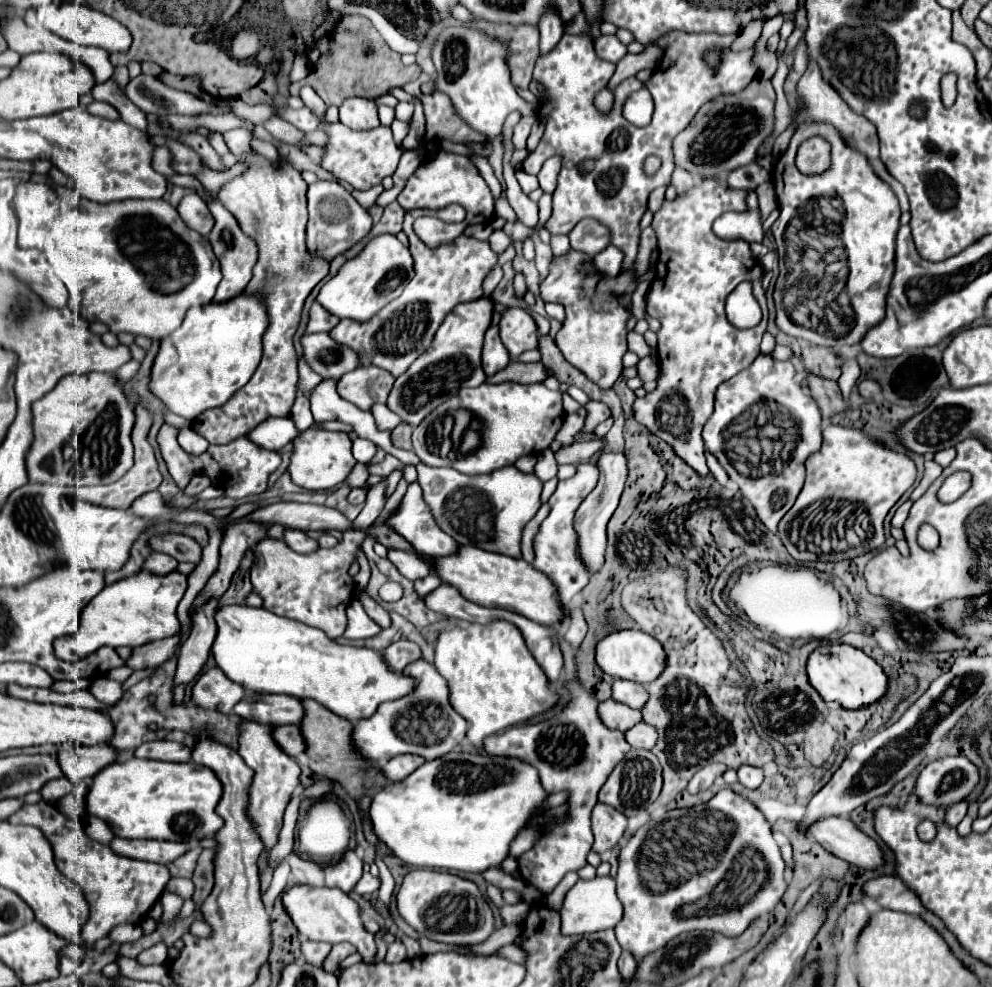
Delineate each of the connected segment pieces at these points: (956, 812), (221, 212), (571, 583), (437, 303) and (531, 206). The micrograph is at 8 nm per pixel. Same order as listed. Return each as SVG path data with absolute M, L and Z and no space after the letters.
M955 802L953 806L949 806L949 810L945 814L945 822L949 826L957 826L963 820L963 816L967 814L967 804L969 802Z
M221 202L209 204L209 210L211 210L213 218L215 218L215 228L211 230L211 234L209 234L207 240L209 240L211 246L213 246L213 252L215 252L217 260L219 260L219 264L221 264L221 274L223 274L223 280L221 280L221 284L219 284L219 290L217 290L215 298L213 298L213 302L223 304L223 302L229 302L229 300L237 298L239 294L243 294L245 286L249 284L249 280L251 280L251 270L253 270L253 266L255 266L255 262L257 262L257 244L253 242L253 238L249 238L249 236L239 228L237 220L231 216L229 210L225 210L225 208L221 206Z
M581 462L581 464L577 464L575 476L571 476L567 480L559 480L555 492L549 498L551 512L543 520L541 530L539 530L537 538L535 538L535 562L533 562L533 568L543 572L545 576L549 576L553 586L557 586L557 594L561 594L561 602L565 602L565 610L569 608L571 598L577 592L581 592L585 588L585 584L589 582L589 572L585 570L585 566L581 564L581 560L577 556L577 532L573 530L573 514L575 514L577 506L581 504L581 500L597 484L597 476L599 476L599 470L593 464Z
M451 204L443 210L407 212L403 232L409 236L409 248L415 260L415 278L397 300L389 302L369 322L353 322L347 318L329 332L333 340L337 340L339 344L347 344L361 354L361 366L379 366L391 372L395 378L401 376L431 346L437 328L457 304L483 296L483 278L497 264L497 254L491 250L489 242L465 234L437 248L425 246L413 232L413 222L419 216L435 216L443 222L459 222L461 218L465 218L465 210L459 204Z
M513 112L509 114L507 122L504 123L503 127L503 144L504 144L504 155L502 160L503 165L503 178L505 178L505 184L507 184L507 200L511 204L511 208L515 210L515 214L519 216L527 216L529 214L529 228L537 228L539 226L539 208L535 202L529 200L529 196L525 196L521 192L521 186L515 178L515 172L513 172L513 166L510 164L511 156L514 150L513 143L511 141L513 126L519 122L521 114Z

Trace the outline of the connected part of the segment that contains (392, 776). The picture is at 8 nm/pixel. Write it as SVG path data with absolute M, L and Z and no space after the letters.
M401 754L401 756L391 758L387 764L383 764L381 772L389 782L399 782L399 780L407 778L413 770L417 770L423 762L425 762L425 758L421 758L421 756Z

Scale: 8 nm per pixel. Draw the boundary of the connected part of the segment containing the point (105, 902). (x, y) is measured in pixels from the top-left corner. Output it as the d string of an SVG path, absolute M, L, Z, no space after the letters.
M43 800L37 804L23 806L21 810L17 810L17 814L9 816L7 820L15 824L23 824L23 826L41 828L53 848L57 868L67 878L71 878L77 886L81 886L91 906L89 920L83 926L85 942L95 942L99 938L105 938L109 930L117 924L127 924L127 922L141 924L149 908L153 908L153 904L159 900L161 892L165 890L165 884L171 878L167 866L117 856L109 846L103 846L87 838L83 826L77 820L61 814L61 810L57 810L53 804L47 804Z

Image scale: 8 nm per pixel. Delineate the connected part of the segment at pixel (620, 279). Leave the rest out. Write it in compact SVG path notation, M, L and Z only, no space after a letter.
M649 226L641 234L639 254L633 262L631 270L619 272L617 276L599 274L593 266L593 256L581 254L579 250L569 250L563 256L553 256L547 278L541 282L541 298L545 302L559 302L565 306L565 322L555 338L561 354L569 364L579 368L585 376L589 376L601 388L611 388L615 380L621 376L623 364L621 358L627 352L627 320L633 316L633 292L639 284L639 278L649 268L651 250L657 246L655 230Z

